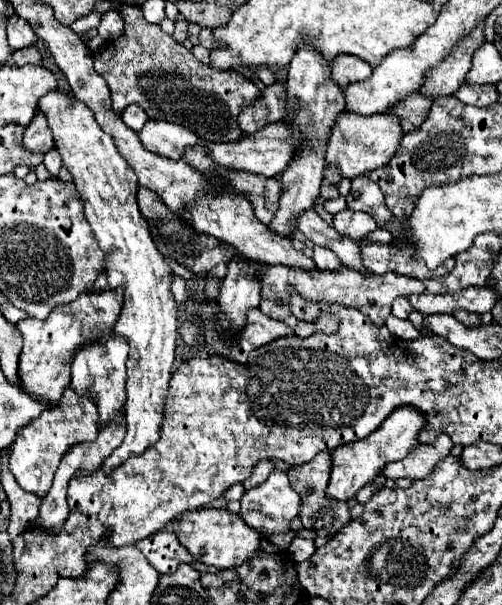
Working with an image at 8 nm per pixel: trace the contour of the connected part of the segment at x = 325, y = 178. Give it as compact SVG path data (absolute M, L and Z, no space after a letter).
M334 163L326 165L326 171L324 171L324 175L322 175L322 183L324 183L324 185L338 187L342 179L344 179L344 177L342 177L342 173L338 171L338 167L334 167Z

